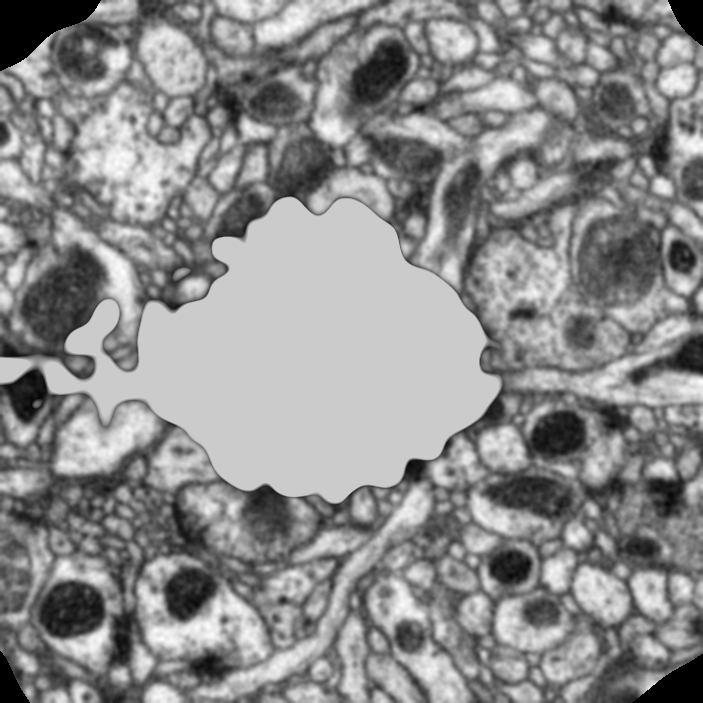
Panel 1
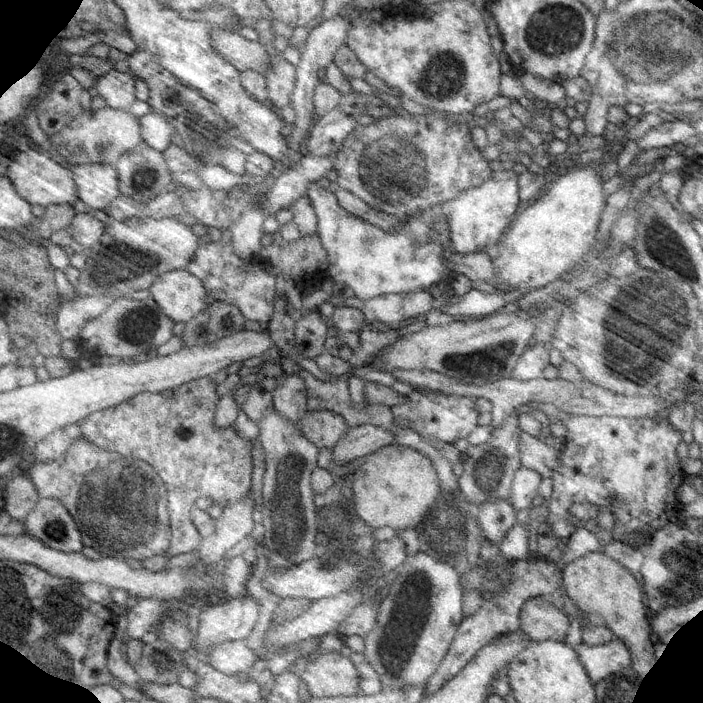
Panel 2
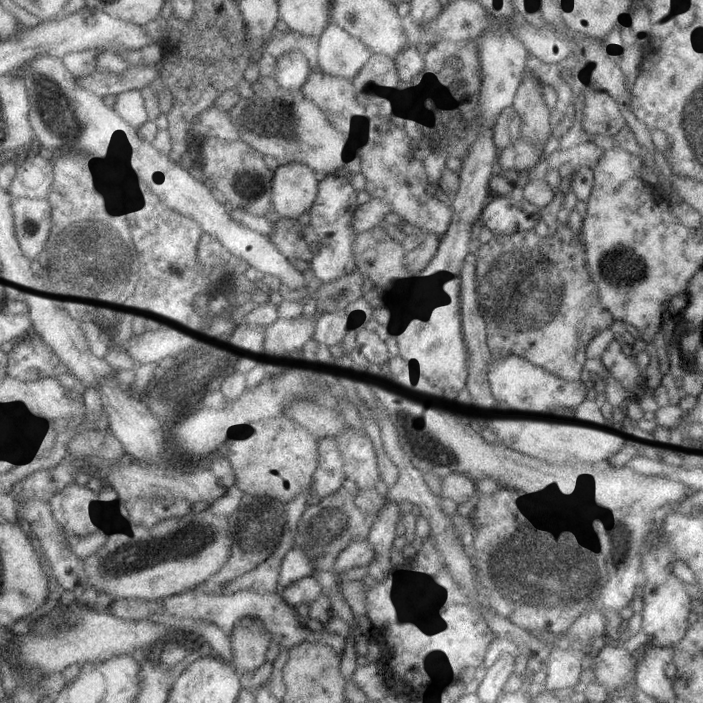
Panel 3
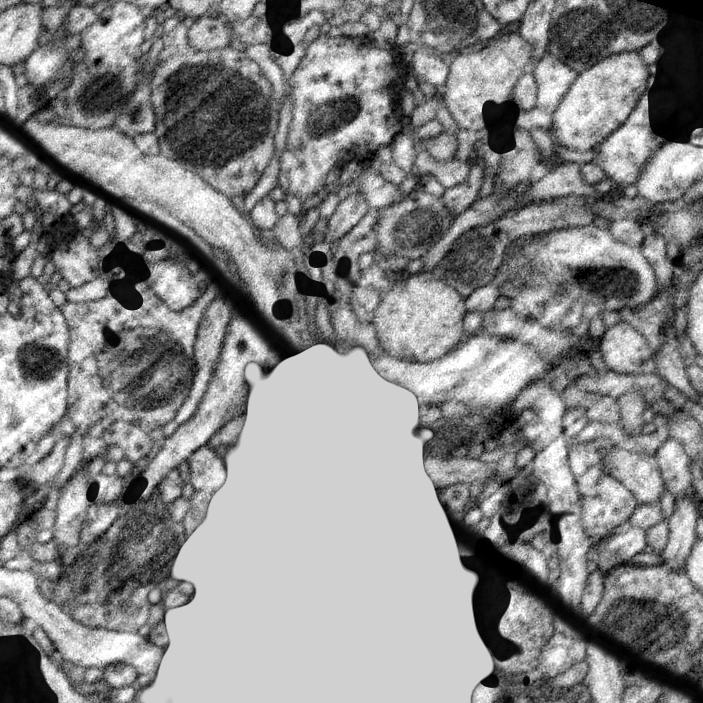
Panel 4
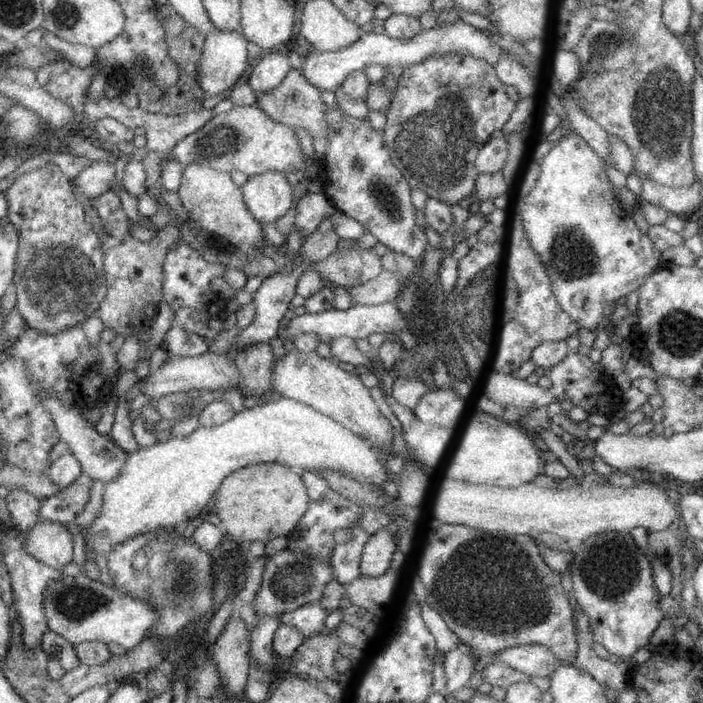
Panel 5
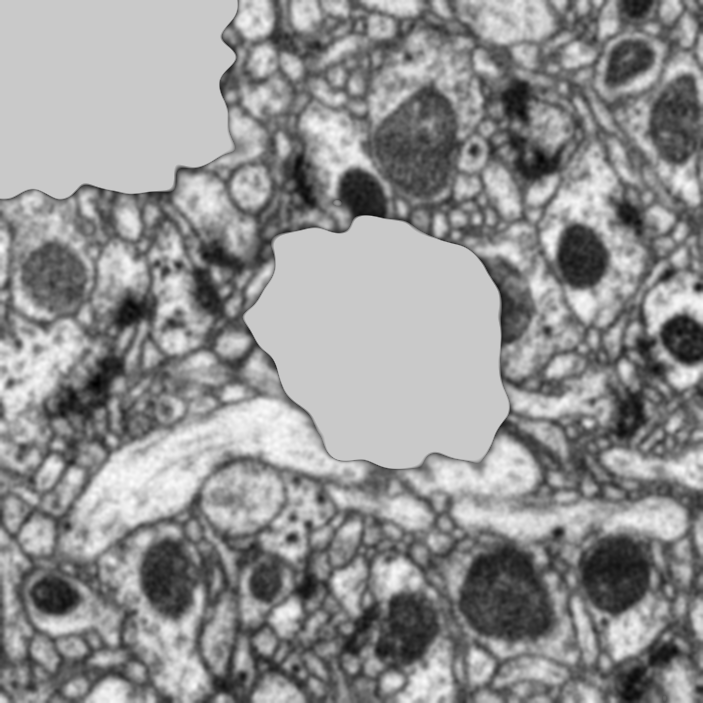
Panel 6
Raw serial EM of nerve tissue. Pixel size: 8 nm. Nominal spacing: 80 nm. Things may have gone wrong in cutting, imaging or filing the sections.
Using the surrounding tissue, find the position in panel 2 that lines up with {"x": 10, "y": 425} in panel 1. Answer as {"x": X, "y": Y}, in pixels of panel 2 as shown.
{"x": 662, "y": 191}

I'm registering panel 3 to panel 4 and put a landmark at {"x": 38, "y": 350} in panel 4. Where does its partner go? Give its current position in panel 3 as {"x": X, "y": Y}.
{"x": 625, "y": 272}

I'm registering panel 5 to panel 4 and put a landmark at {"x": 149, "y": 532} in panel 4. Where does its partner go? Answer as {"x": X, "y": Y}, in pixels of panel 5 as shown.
{"x": 436, "y": 160}

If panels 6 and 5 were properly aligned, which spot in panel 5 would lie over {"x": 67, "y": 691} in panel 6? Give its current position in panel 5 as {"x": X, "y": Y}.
{"x": 85, "y": 697}

